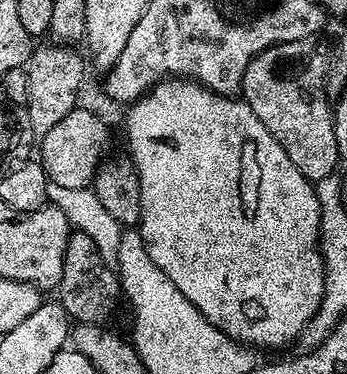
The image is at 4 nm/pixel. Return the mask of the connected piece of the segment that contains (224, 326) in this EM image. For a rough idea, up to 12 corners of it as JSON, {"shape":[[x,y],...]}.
{"shape":[[163,78],[126,116],[148,258],[214,326],[297,341],[312,181],[245,100]]}

